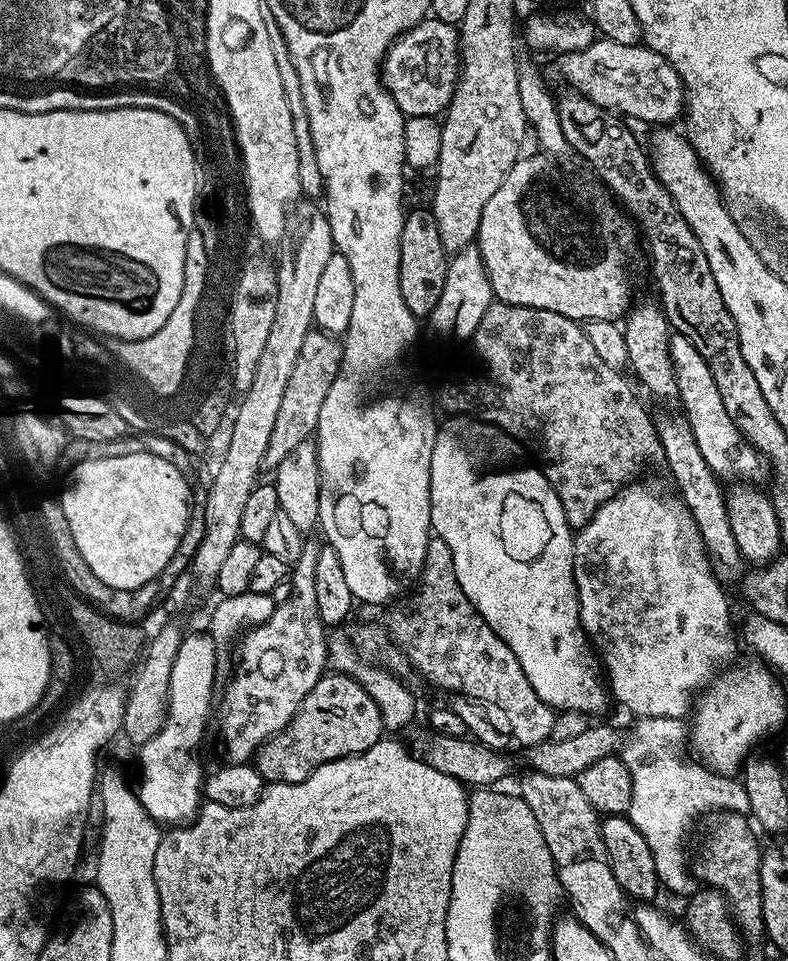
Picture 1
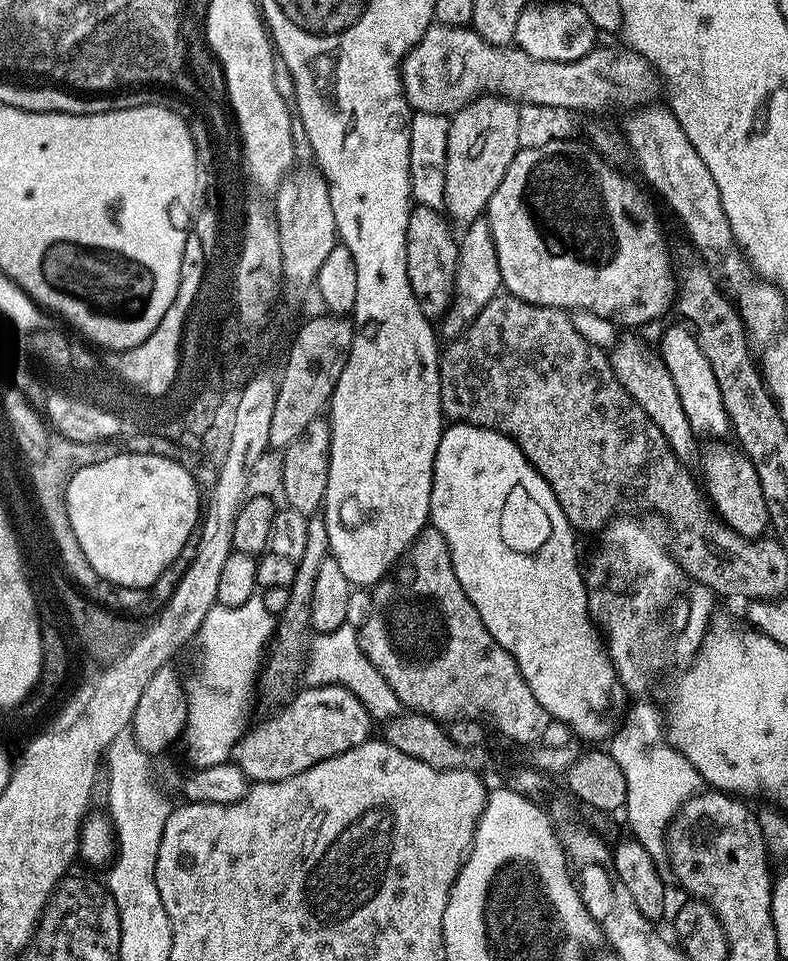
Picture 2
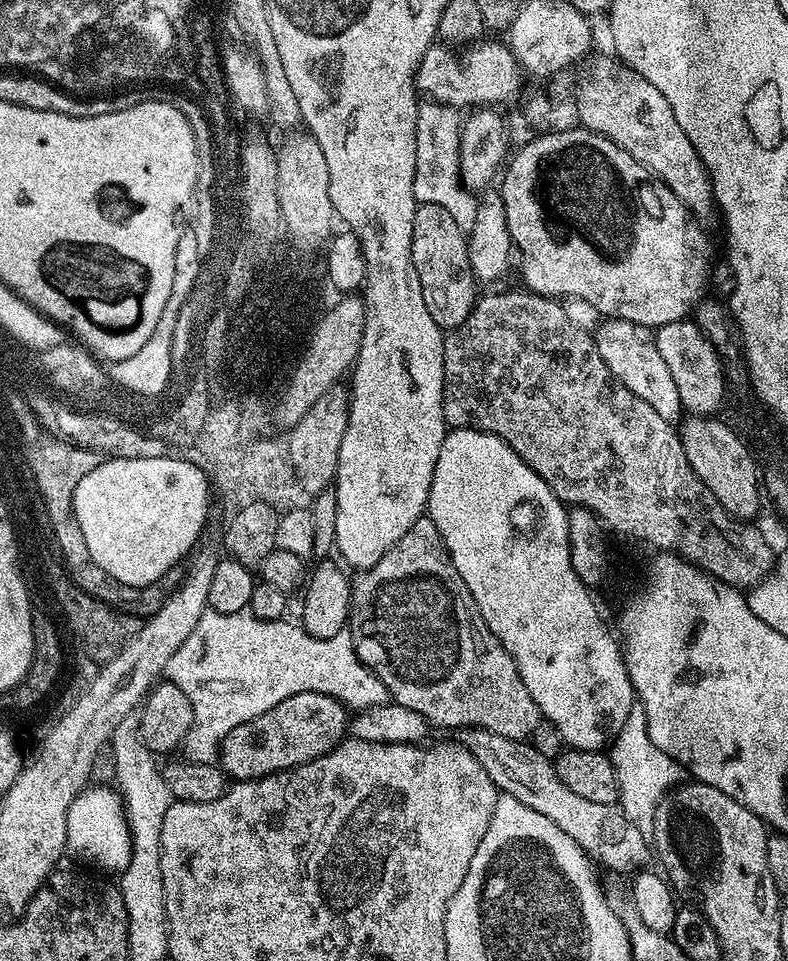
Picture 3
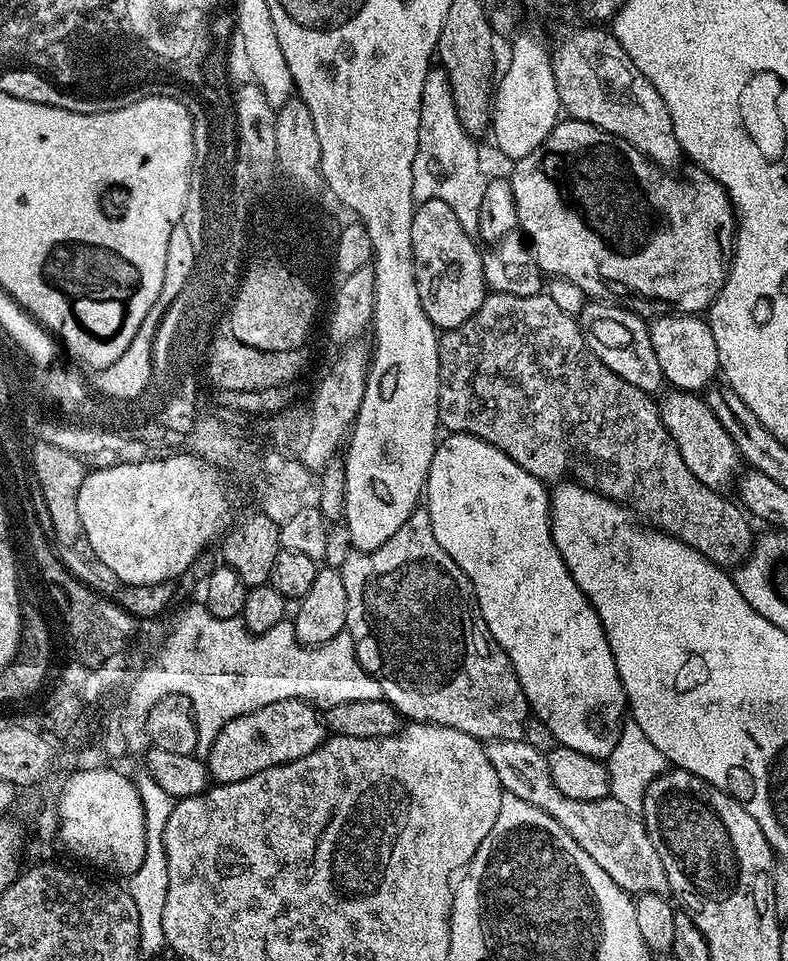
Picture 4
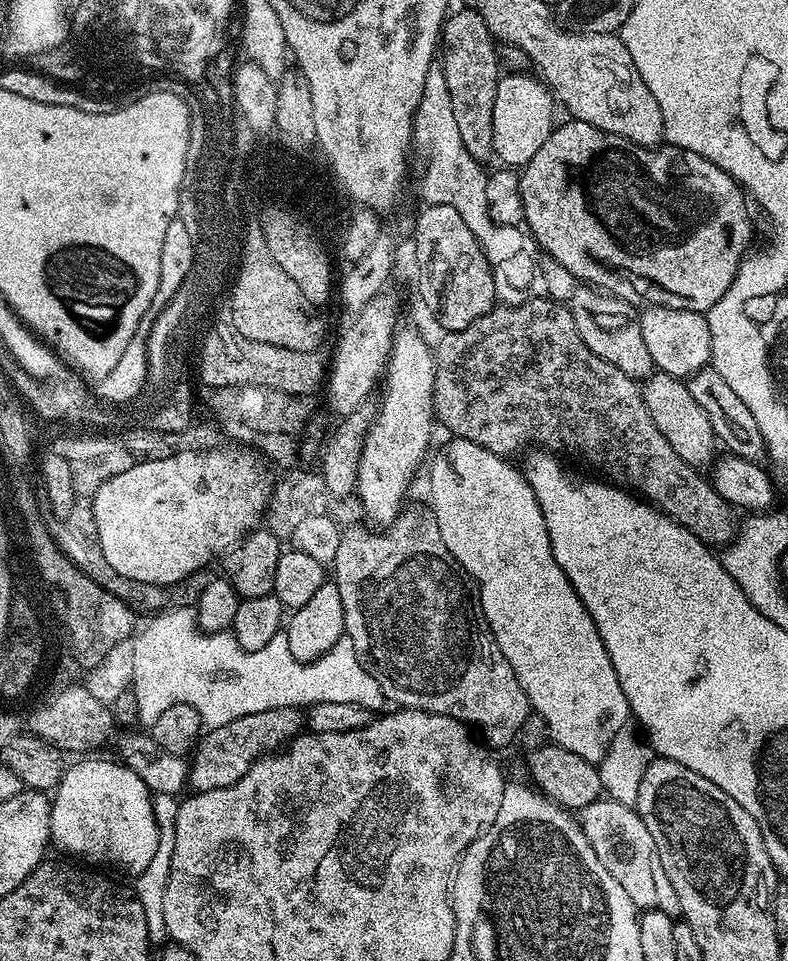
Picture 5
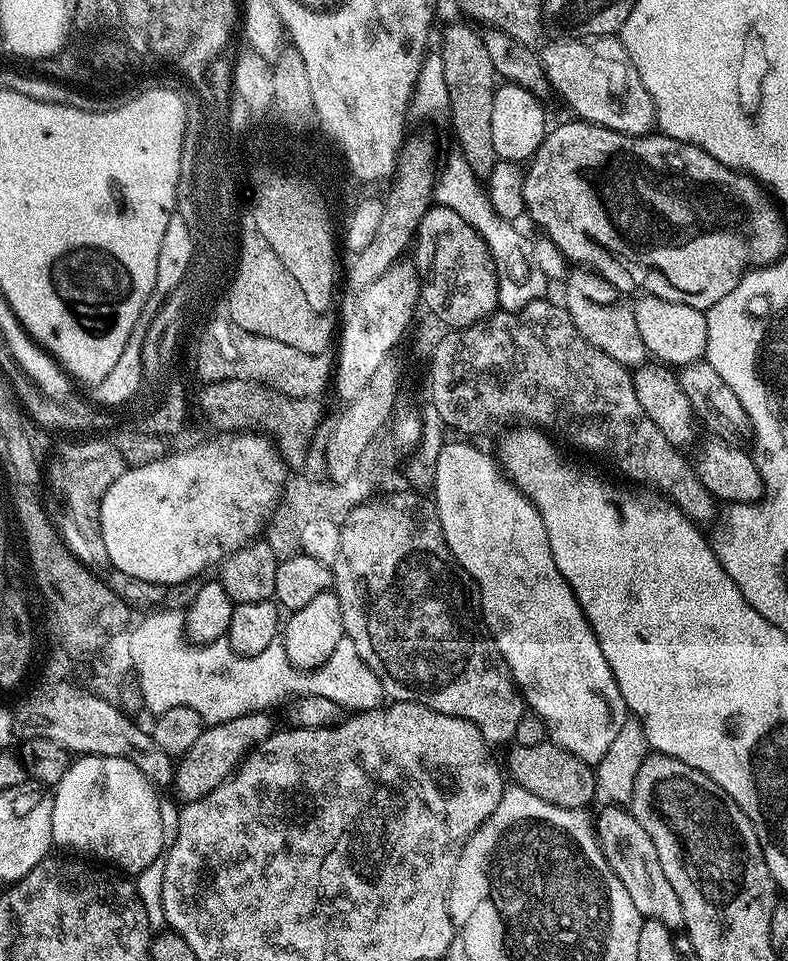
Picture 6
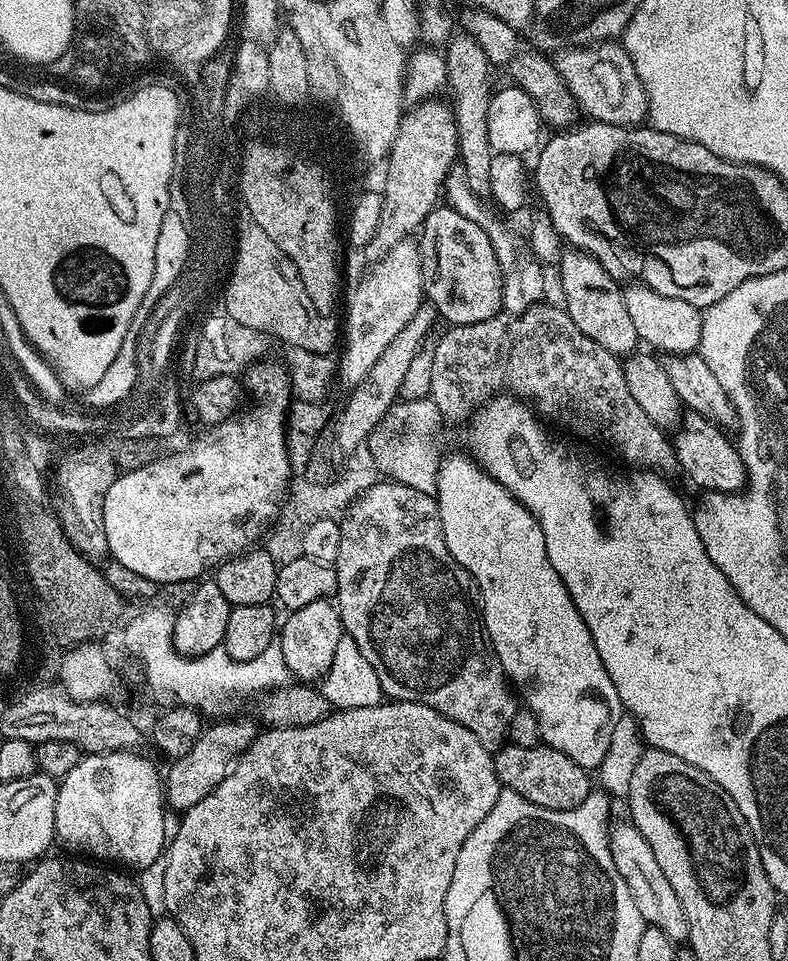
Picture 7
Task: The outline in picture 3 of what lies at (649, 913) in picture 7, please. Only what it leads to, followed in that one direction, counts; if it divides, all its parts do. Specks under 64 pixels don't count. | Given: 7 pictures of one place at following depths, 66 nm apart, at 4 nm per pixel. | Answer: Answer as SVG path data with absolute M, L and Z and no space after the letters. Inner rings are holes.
M462 728L458 732L458 743L474 758L478 758L478 766L490 774L490 782L505 796L518 798L522 806L530 806L530 810L538 810L558 830L563 830L578 842L578 846L589 857L601 860L608 868L616 872L635 873L643 869L650 856L649 841L626 818L626 814L620 809L619 803L607 804L606 802L589 802L586 798L574 794L558 778L556 765L546 759L528 740L515 740L514 738L502 738L502 734L494 734L485 728Z

